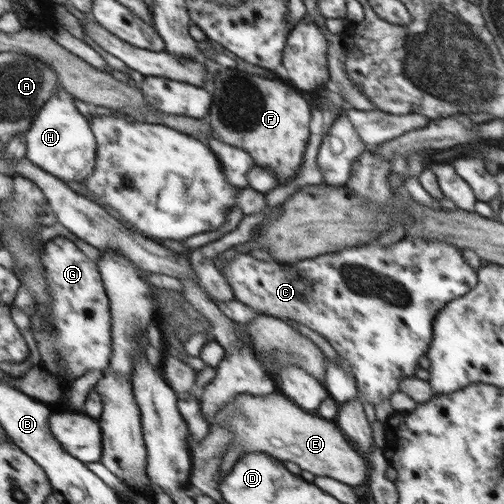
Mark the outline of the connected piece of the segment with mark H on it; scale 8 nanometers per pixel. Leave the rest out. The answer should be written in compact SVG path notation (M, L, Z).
M62 88L52 93L34 117L25 143L25 157L60 180L83 184L94 170L97 146L90 121L82 116L74 105L74 98Z

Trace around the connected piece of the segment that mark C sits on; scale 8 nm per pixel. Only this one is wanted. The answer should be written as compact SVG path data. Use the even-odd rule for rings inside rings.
M404 236L397 243L393 245L382 245L378 237L370 239L367 243L361 245L352 245L346 247L341 251L331 252L328 254L318 255L314 258L310 257L307 260L299 260L291 265L266 262L255 257L251 254L242 253L235 258L224 260L222 272L226 282L232 287L234 298L243 302L246 306L261 312L262 315L270 315L280 320L290 319L295 320L299 324L303 324L314 330L316 335L322 336L330 343L334 350L342 356L349 364L349 369L356 376L355 383L358 385L358 396L370 402L370 404L378 404L381 400L390 398L391 394L399 390L399 384L403 378L415 376L416 368L419 366L418 360L425 356L428 352L430 343L432 343L433 322L435 315L439 310L444 308L446 303L458 297L464 296L469 290L475 287L478 282L477 270L466 263L462 257L462 251L454 244L447 243L446 241L435 241L434 239L421 239L420 237Z

